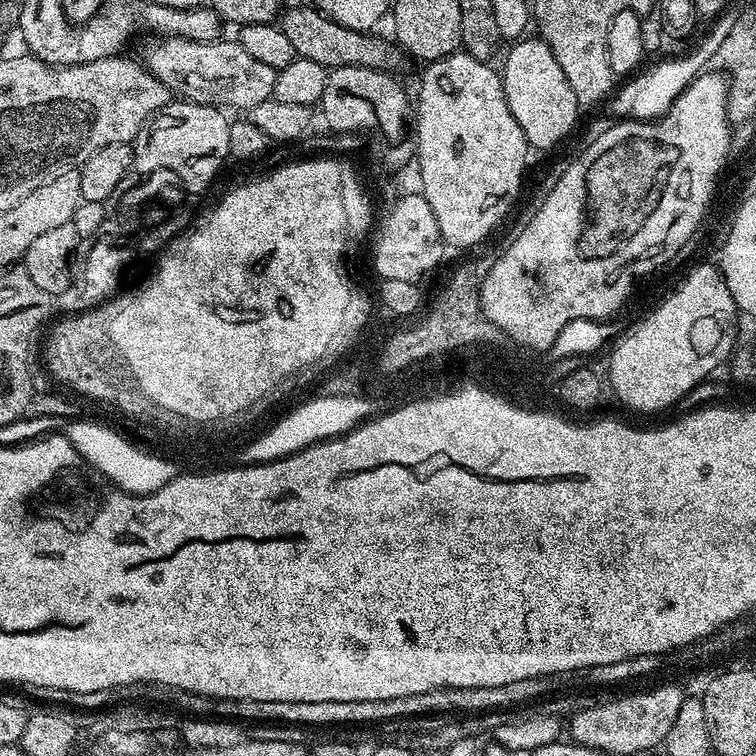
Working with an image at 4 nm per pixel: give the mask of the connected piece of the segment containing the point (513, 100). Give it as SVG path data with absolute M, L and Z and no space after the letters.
M525 38L515 41L509 48L512 49L509 50L508 57L504 60L502 79L504 97L510 106L510 114L514 114L518 126L522 126L522 134L526 134L528 143L533 149L552 148L576 124L578 105L574 98L574 90L570 90L570 82L566 82L566 74L562 74L562 66L556 65L556 59L550 46L546 46L543 40Z

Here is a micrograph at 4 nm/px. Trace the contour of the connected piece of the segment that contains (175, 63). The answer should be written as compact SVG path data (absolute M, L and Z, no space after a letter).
M169 36L155 42L142 57L144 67L168 87L169 93L177 92L177 97L185 101L247 110L272 99L277 69L258 62L258 58L250 58L235 39L221 38L207 44Z

